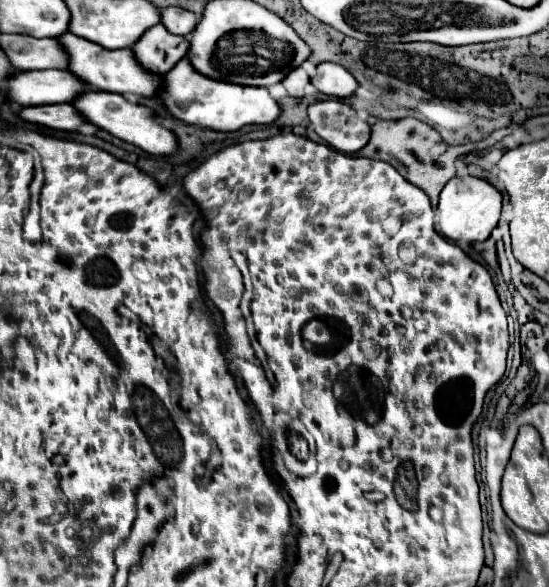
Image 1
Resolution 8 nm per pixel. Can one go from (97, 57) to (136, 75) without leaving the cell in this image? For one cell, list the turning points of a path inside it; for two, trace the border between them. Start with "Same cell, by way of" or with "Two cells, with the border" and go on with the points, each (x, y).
Same cell, by way of (117, 72)

